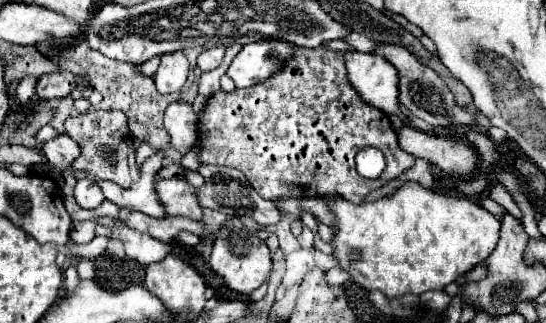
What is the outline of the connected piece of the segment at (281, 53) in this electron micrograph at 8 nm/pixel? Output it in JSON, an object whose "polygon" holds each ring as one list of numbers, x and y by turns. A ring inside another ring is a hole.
{"polygon":[[280,39,256,41,242,47,242,51,232,59,226,75,236,83,236,87,250,87,254,83,264,83,272,77,288,59,292,59,296,45]]}

